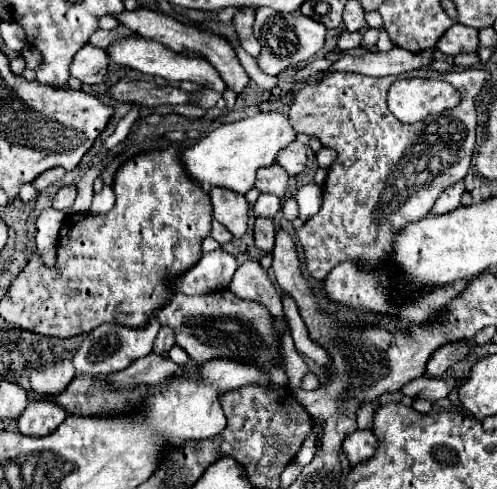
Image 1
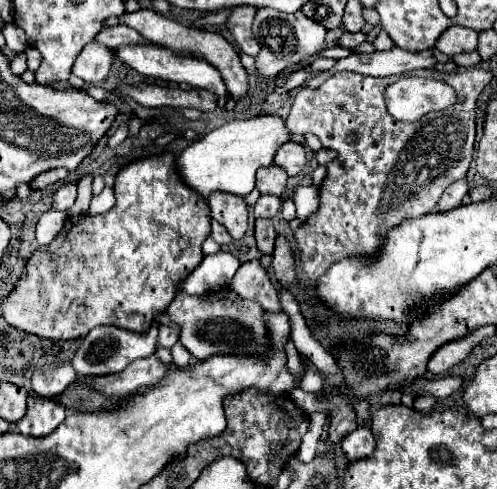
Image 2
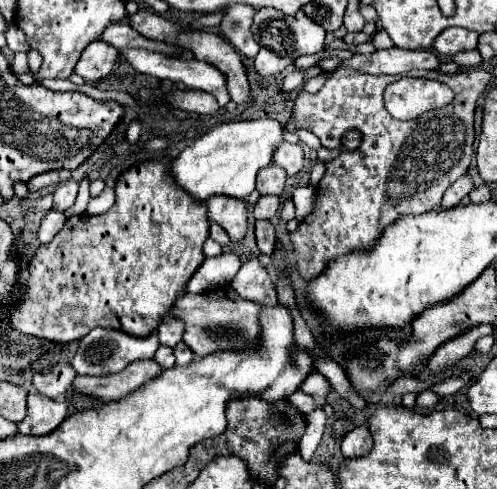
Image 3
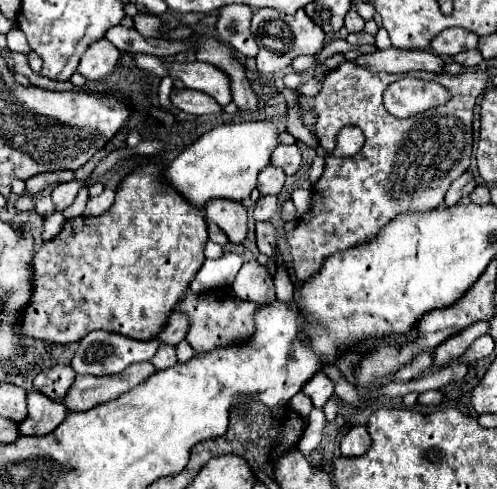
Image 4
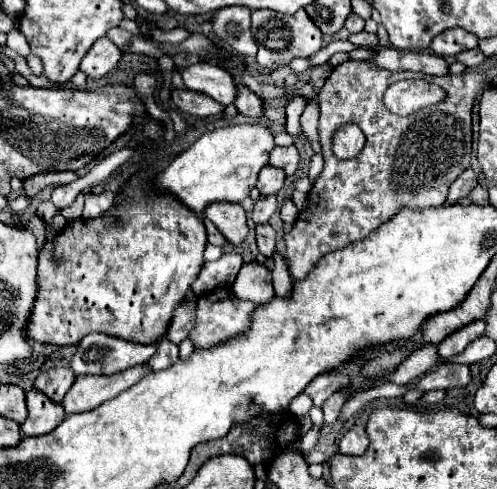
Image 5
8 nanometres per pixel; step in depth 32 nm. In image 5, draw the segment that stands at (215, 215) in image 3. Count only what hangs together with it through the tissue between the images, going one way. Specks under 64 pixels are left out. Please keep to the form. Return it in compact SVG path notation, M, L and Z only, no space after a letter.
M226 202L208 204L204 216L216 224L216 228L226 236L230 244L238 246L244 242L248 226L246 226L246 212L240 204L226 204Z

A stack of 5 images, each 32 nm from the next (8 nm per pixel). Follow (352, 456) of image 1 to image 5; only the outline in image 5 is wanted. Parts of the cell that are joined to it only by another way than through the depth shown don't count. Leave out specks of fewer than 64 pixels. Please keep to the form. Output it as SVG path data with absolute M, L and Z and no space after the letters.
M352 426L340 440L340 454L346 454L346 456L360 456L366 452L370 440L368 440L368 434L364 430L364 426Z

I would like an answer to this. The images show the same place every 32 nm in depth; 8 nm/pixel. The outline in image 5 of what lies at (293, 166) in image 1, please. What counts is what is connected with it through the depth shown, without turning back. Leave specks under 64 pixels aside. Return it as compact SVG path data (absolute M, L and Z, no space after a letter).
M276 146L270 152L270 164L276 168L282 168L290 176L296 172L296 168L300 164L300 154L298 154L296 146Z

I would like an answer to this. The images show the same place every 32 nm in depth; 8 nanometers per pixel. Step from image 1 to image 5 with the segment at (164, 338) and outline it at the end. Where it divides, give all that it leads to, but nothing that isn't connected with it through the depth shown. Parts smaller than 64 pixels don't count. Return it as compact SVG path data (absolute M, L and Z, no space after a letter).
M180 304L174 314L172 314L172 320L170 320L170 326L164 334L166 340L170 340L172 344L180 344L188 332L192 330L192 324L194 324L194 316L192 316L192 308Z

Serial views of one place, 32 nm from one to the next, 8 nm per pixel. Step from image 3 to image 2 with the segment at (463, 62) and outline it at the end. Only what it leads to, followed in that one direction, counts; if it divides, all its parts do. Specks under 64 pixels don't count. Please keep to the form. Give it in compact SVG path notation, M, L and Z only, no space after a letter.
M462 52L462 54L454 56L454 62L456 62L456 66L464 66L464 68L478 66L480 64L480 54L478 52Z

